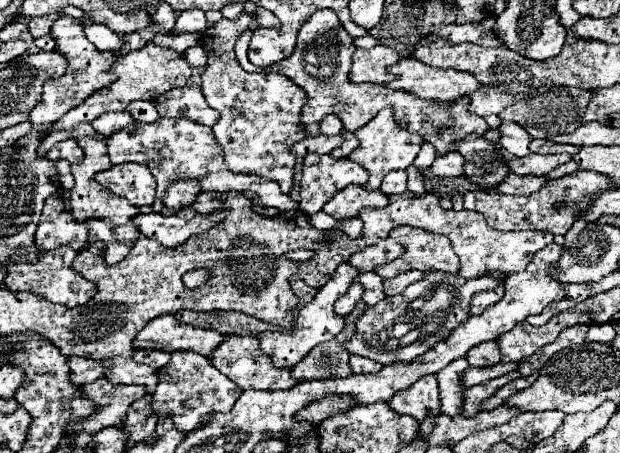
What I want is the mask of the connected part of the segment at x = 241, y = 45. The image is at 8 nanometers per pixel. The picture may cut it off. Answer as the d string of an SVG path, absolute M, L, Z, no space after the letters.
M251 30L244 31L244 33L242 33L242 35L239 37L235 45L235 53L241 67L245 71L250 73L260 72L263 71L264 69L254 66L253 64L250 63L248 59L248 47L249 47L249 42L252 38L252 33L253 32Z

